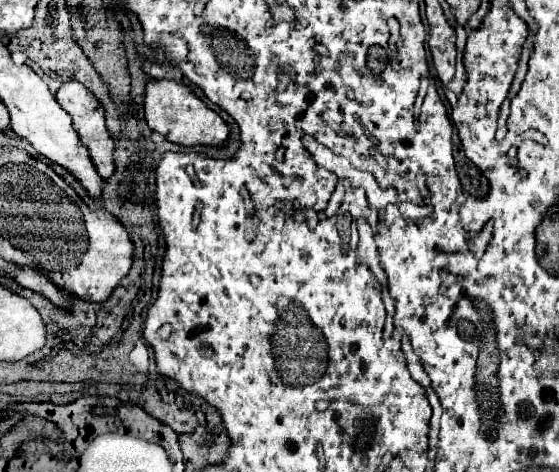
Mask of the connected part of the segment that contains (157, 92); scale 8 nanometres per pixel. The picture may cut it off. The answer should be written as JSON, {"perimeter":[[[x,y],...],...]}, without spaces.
{"perimeter":[[[168,79],[148,81],[144,93],[144,109],[148,127],[178,145],[220,145],[228,137],[228,127],[224,119],[216,111],[206,107],[206,103],[200,101],[184,83]]]}

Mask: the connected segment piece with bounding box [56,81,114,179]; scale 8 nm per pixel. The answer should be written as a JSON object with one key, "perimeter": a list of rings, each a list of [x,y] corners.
{"perimeter":[[[64,81],[60,85],[60,89],[56,91],[56,101],[60,103],[60,107],[66,109],[66,113],[70,113],[72,117],[72,127],[76,129],[78,137],[84,141],[84,147],[88,149],[92,163],[96,167],[96,171],[100,173],[100,177],[108,179],[114,173],[114,159],[112,159],[112,151],[114,151],[114,141],[106,131],[104,125],[104,107],[98,103],[98,99],[78,81]]]}

